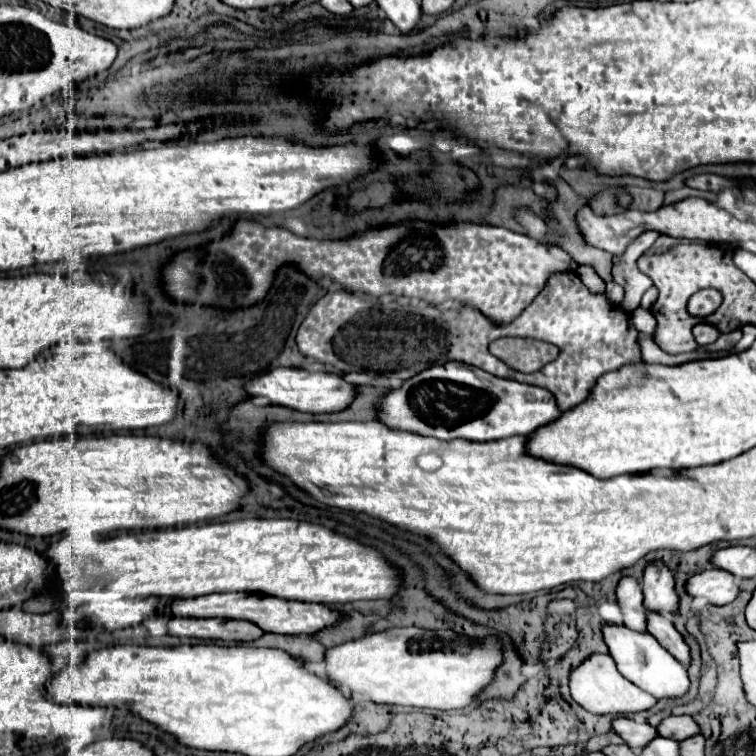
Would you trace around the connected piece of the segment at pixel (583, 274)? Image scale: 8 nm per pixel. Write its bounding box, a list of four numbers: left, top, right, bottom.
[576,266,605,293]

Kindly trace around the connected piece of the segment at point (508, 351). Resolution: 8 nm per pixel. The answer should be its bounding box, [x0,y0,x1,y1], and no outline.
[490,337,558,373]

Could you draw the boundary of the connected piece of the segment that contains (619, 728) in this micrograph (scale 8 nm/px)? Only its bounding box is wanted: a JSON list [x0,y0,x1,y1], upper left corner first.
[614,717,658,751]

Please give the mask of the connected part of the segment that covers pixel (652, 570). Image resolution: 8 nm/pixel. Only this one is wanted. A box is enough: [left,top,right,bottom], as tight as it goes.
[644,563,680,615]

